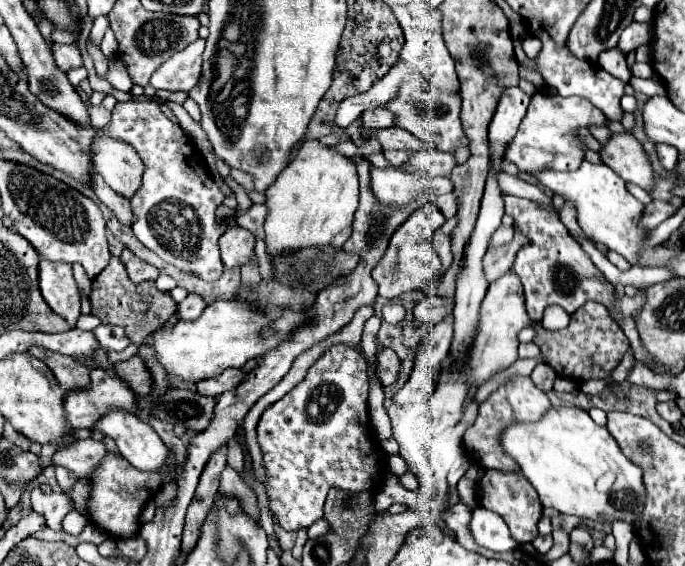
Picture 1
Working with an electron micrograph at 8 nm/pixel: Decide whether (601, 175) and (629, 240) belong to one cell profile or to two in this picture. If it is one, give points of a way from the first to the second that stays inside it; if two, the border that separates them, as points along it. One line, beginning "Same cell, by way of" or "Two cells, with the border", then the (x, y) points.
Same cell, by way of (605, 210)

